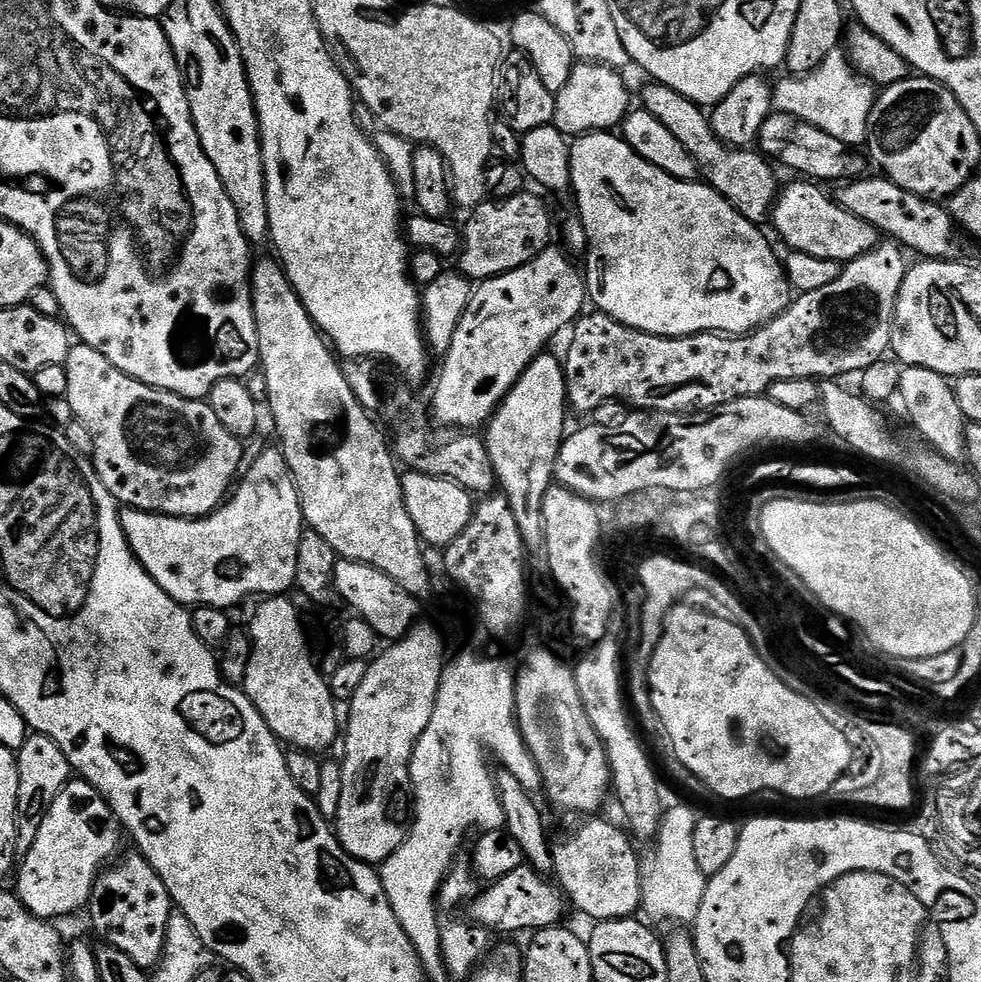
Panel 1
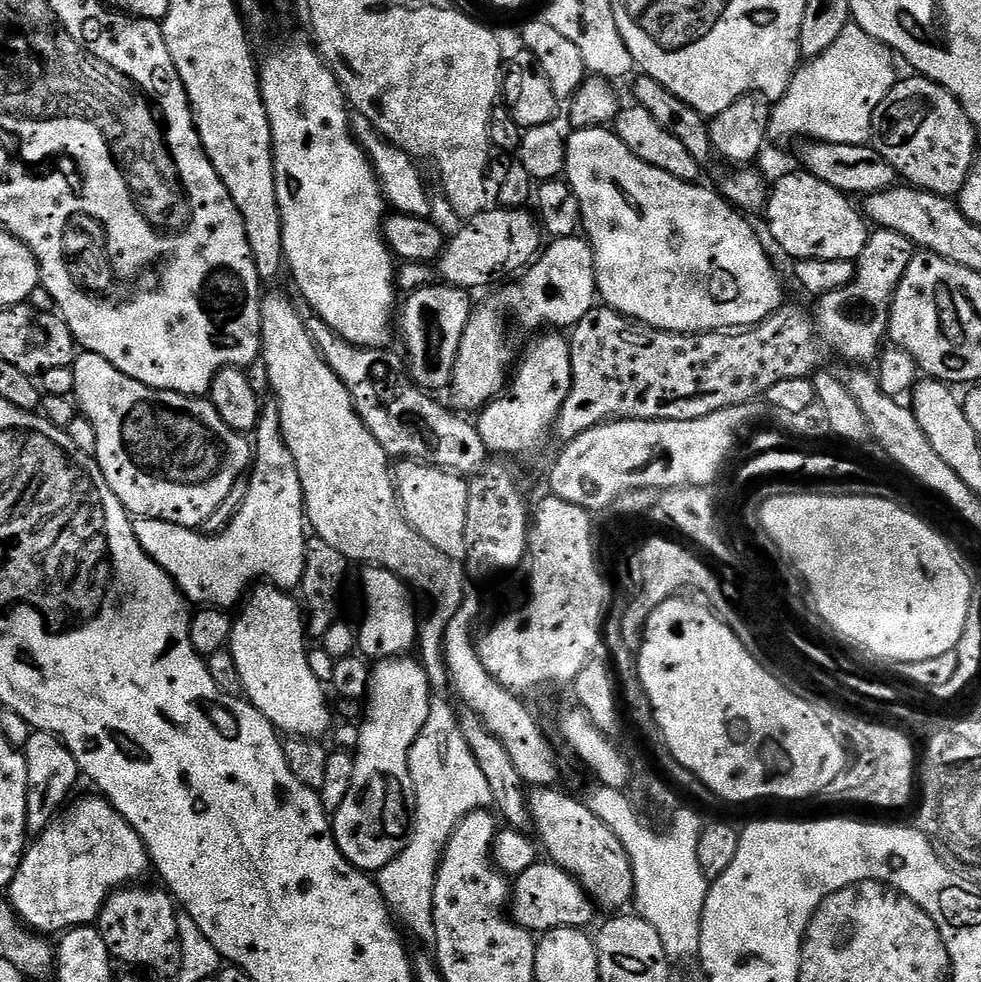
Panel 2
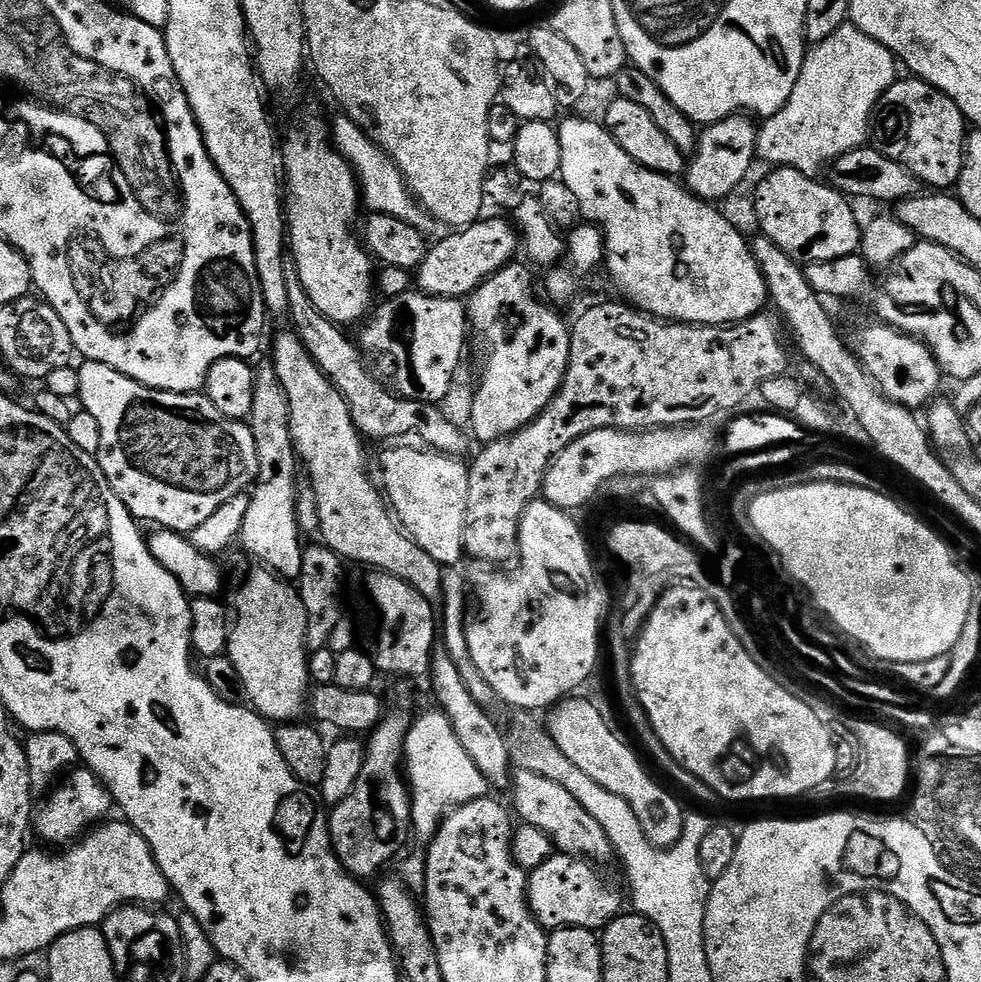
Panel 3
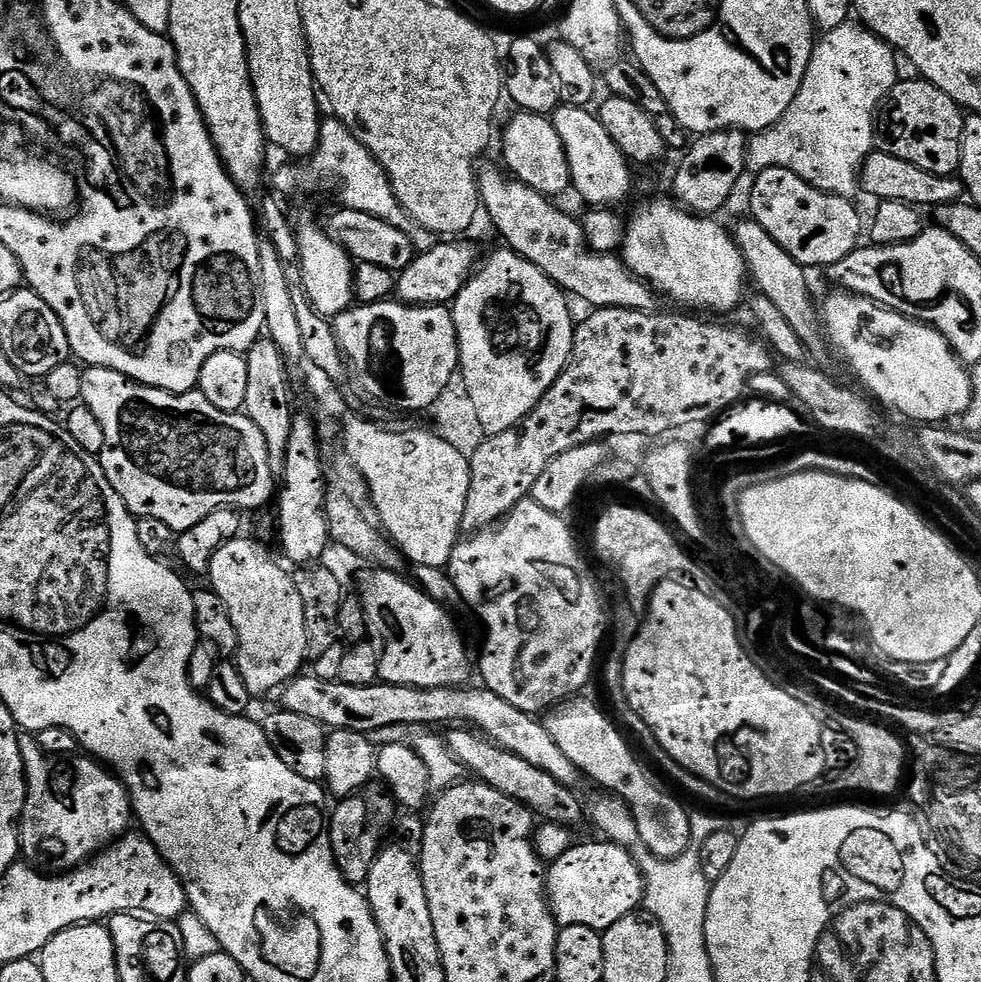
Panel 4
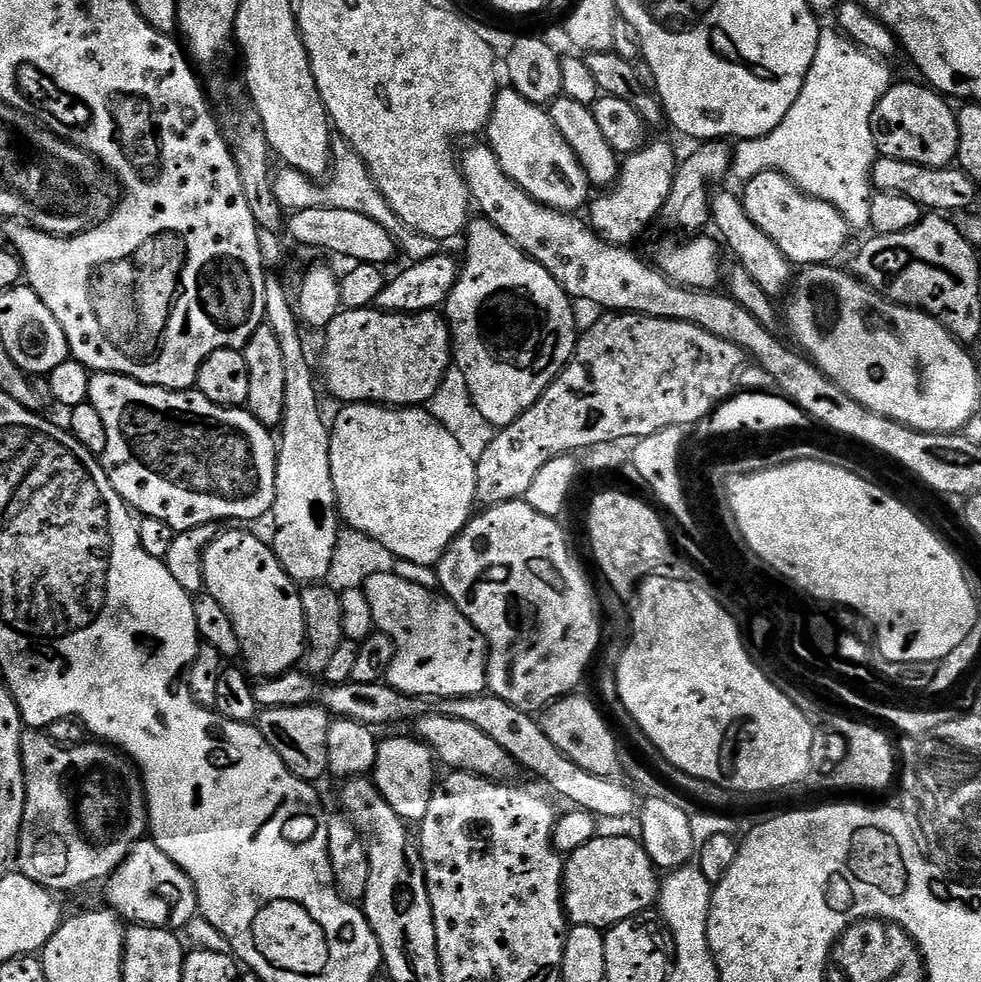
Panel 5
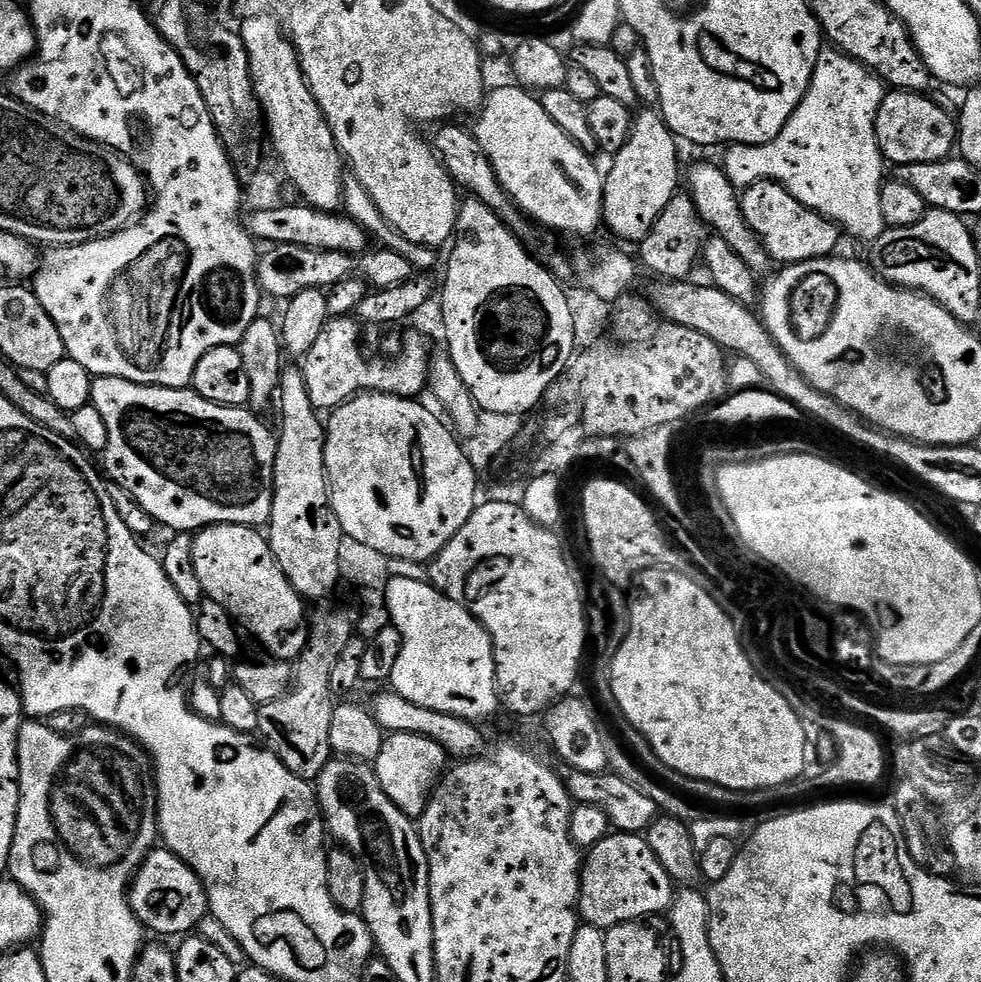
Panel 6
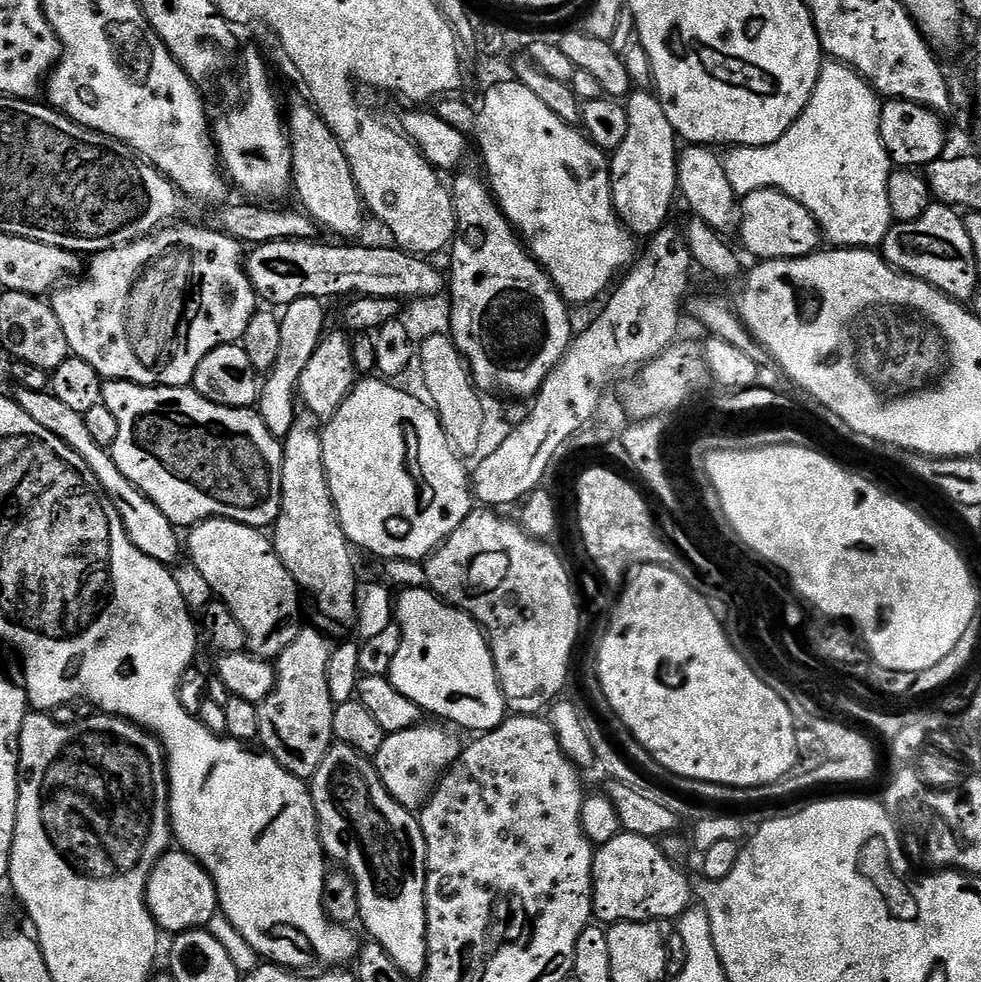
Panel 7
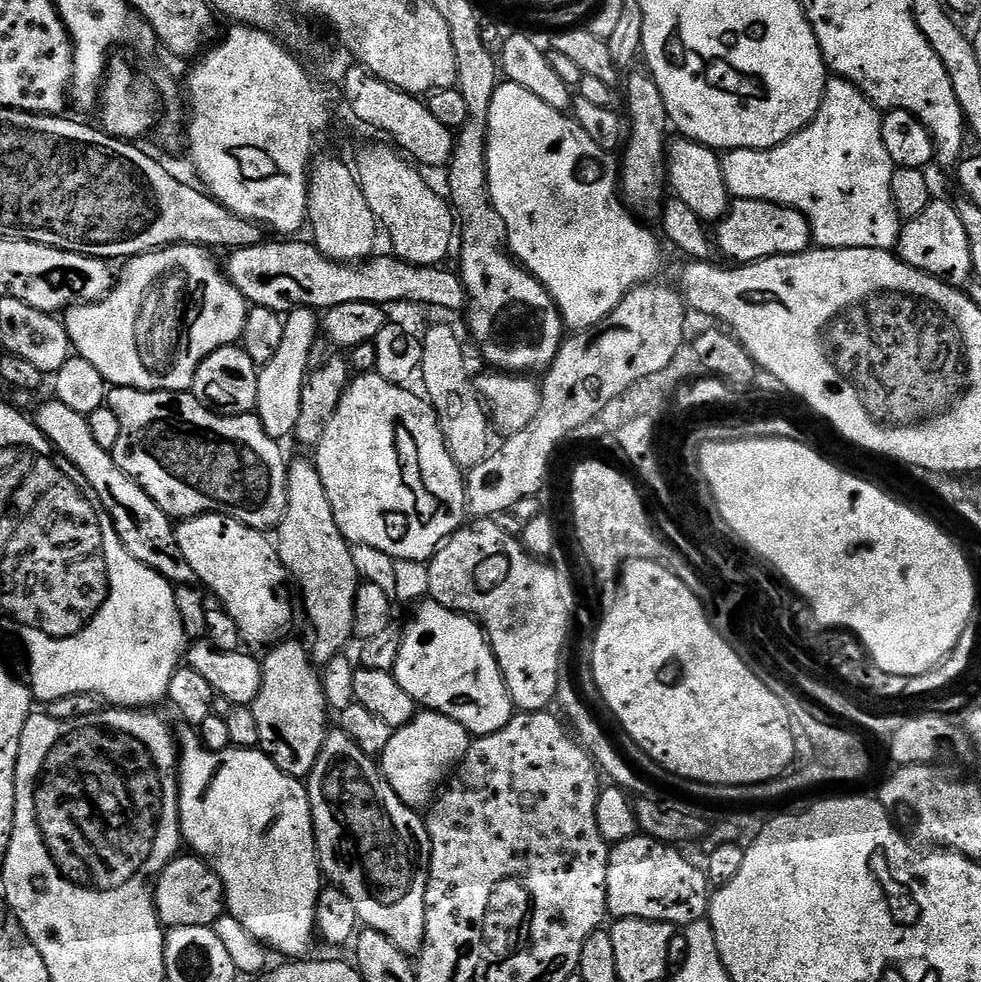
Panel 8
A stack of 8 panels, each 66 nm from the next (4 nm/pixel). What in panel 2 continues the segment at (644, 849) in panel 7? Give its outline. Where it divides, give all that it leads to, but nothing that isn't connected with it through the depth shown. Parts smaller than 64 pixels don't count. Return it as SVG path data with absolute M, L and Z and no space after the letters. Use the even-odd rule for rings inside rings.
M538 862L521 876L515 877L510 888L510 916L527 932L543 934L555 928L583 928L595 918L597 909L575 876L551 862Z

